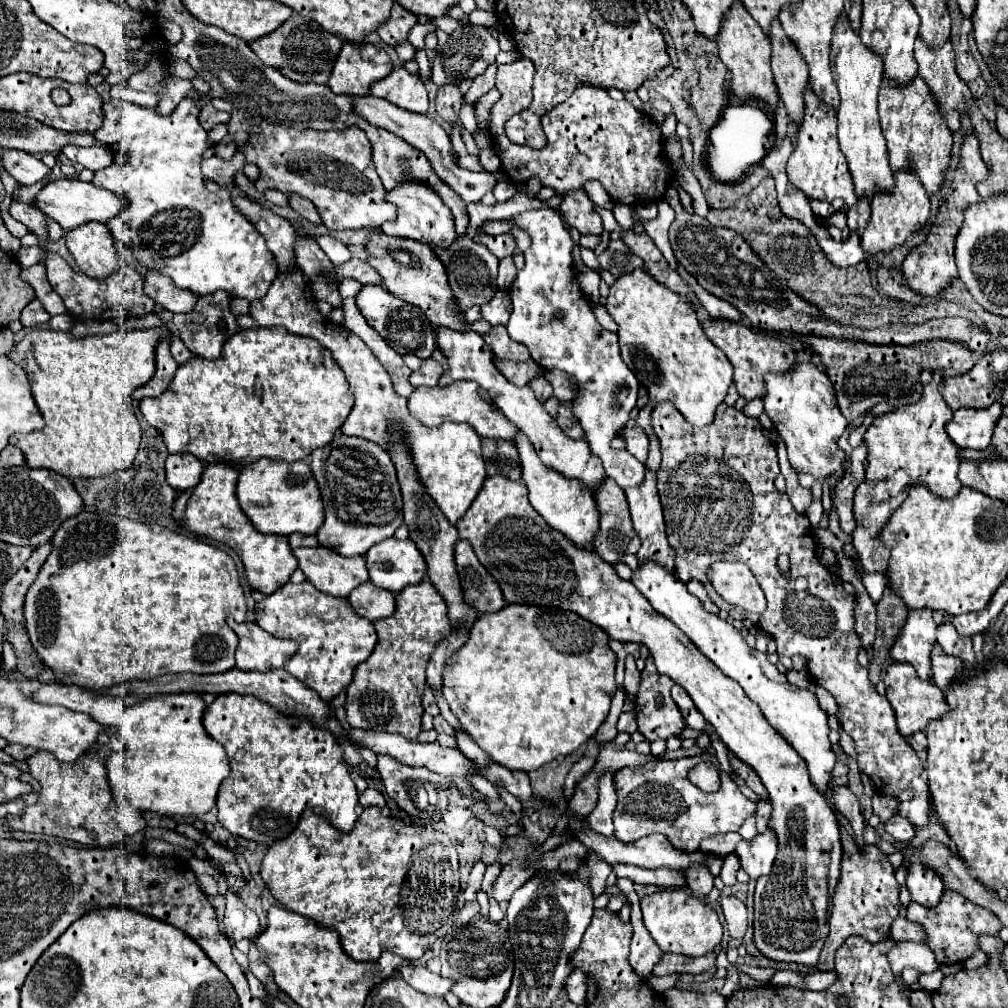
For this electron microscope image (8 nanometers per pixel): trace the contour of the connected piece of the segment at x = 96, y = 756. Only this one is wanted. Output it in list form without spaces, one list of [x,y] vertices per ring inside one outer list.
[[[106,731],[99,734],[97,743],[87,749],[75,763],[57,761],[49,751],[37,751],[27,759],[29,773],[41,783],[41,793],[35,805],[27,807],[21,817],[9,815],[7,821],[15,831],[45,833],[67,841],[77,841],[89,847],[109,847],[123,841],[125,835],[133,835],[145,827],[139,811],[115,805],[107,783],[107,757],[113,749],[107,745],[110,736]]]

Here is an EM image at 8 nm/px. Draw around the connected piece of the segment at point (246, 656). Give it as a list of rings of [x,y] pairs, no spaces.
[[[231,617],[227,619],[227,625],[237,633],[239,637],[239,645],[237,645],[237,653],[235,653],[235,667],[243,669],[243,671],[267,671],[267,669],[275,669],[275,667],[283,667],[283,663],[295,655],[297,645],[295,641],[285,641],[285,639],[277,639],[271,637],[267,631],[263,631],[259,625],[243,621],[231,621]]]

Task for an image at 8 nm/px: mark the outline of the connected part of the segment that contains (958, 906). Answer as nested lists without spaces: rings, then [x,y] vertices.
[[[949,889],[943,893],[943,899],[935,909],[925,909],[923,905],[909,903],[907,919],[913,923],[919,923],[923,927],[925,937],[927,937],[925,943],[935,953],[939,965],[955,965],[955,963],[969,959],[979,949],[981,935],[997,937],[999,931],[1003,929],[1003,925],[995,917],[995,913],[991,913],[989,909],[971,905],[971,901],[967,901],[965,897],[959,897],[959,893],[951,893]]]

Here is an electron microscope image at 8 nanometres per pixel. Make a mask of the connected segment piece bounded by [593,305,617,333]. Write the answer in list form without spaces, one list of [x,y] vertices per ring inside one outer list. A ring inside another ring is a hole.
[[[595,305],[593,307],[593,313],[595,313],[595,319],[597,319],[597,323],[603,327],[603,329],[607,329],[607,331],[617,331],[617,325],[611,321],[611,317],[609,317],[609,313],[607,313],[607,309],[603,307],[603,305]]]

